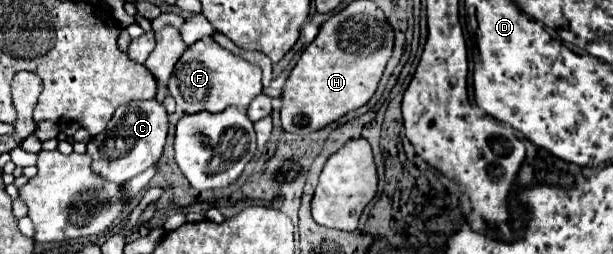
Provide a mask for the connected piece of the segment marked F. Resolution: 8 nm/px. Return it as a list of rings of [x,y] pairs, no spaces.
[[[203,38],[189,46],[183,52],[181,60],[177,60],[177,68],[169,78],[169,94],[185,114],[201,110],[221,112],[229,106],[245,110],[249,106],[249,100],[261,94],[261,90],[261,68],[221,48],[213,38]]]

